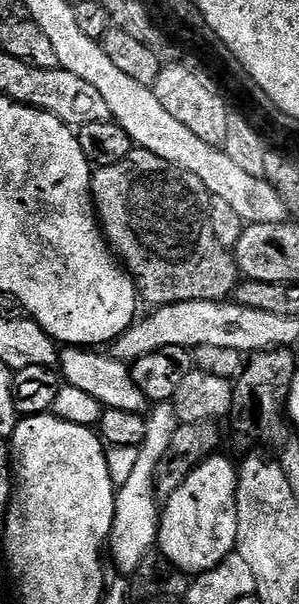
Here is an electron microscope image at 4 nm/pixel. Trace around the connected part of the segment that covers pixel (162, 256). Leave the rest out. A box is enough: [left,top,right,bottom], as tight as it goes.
[90,148,240,308]

